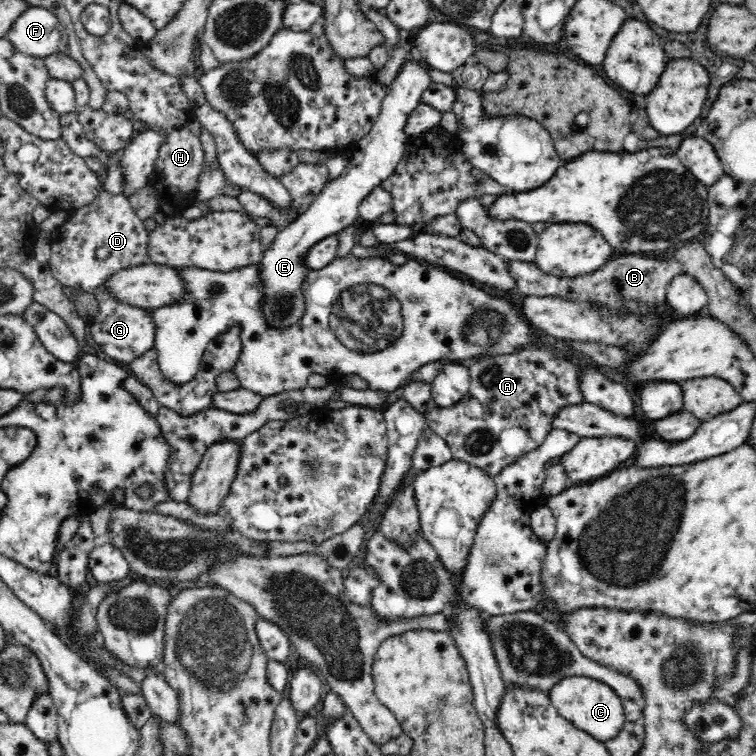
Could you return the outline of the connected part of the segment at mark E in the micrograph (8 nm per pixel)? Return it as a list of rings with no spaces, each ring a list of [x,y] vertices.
[[[412,47],[412,56],[400,64],[388,92],[384,96],[379,117],[371,131],[356,142],[356,148],[343,172],[322,189],[304,212],[288,226],[277,231],[274,240],[263,251],[262,261],[258,264],[263,294],[261,312],[267,328],[283,331],[296,326],[306,314],[304,282],[310,269],[306,267],[308,252],[326,237],[337,235],[358,220],[358,208],[373,188],[386,180],[404,156],[407,143],[404,126],[408,116],[422,102],[425,89],[431,83],[431,73],[425,67],[426,58],[418,55]]]

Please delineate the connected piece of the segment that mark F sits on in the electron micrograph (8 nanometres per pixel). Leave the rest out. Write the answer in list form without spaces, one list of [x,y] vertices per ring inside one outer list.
[[[30,6],[7,32],[7,40],[19,53],[44,58],[59,53],[63,37],[58,17],[47,8]]]

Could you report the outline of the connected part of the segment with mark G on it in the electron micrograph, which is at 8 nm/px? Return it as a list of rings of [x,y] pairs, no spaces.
[[[106,286],[97,287],[91,293],[96,297],[99,308],[96,316],[88,319],[87,322],[90,326],[90,334],[100,347],[102,354],[110,356],[116,360],[116,364],[125,367],[145,352],[154,349],[156,323],[152,319],[150,310],[122,303],[110,289],[106,289]]]

